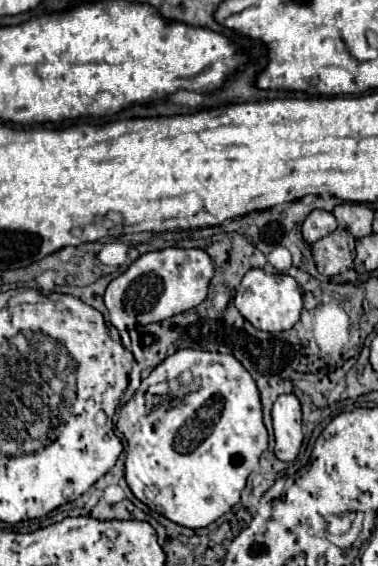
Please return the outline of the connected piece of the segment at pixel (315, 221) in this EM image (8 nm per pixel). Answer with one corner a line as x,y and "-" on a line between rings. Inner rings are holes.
316,209
316,211
312,211
312,213
306,217
306,221
302,223
302,235
304,235
304,239
306,239
308,243
316,243
318,239
322,239
322,237
326,237
328,233
332,233
336,227
338,227
338,225
336,225
336,219
332,217
332,213

